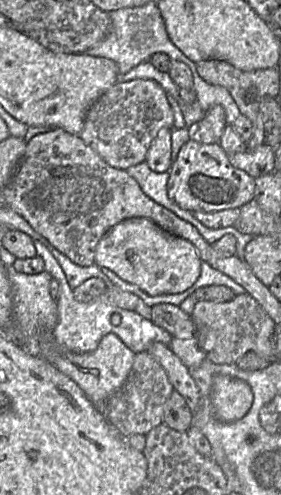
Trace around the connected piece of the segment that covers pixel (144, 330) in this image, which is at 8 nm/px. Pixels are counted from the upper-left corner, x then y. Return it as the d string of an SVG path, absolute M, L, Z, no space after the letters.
M34 240L34 246L37 256L44 260L45 271L50 273L60 285L60 296L57 303L59 320L52 331L56 346L73 353L91 352L109 333L116 334L135 354L147 351L155 342L170 345L173 336L167 330L137 312L116 306L104 293L89 302L77 301L73 296L73 289L70 287L56 258L41 242Z

